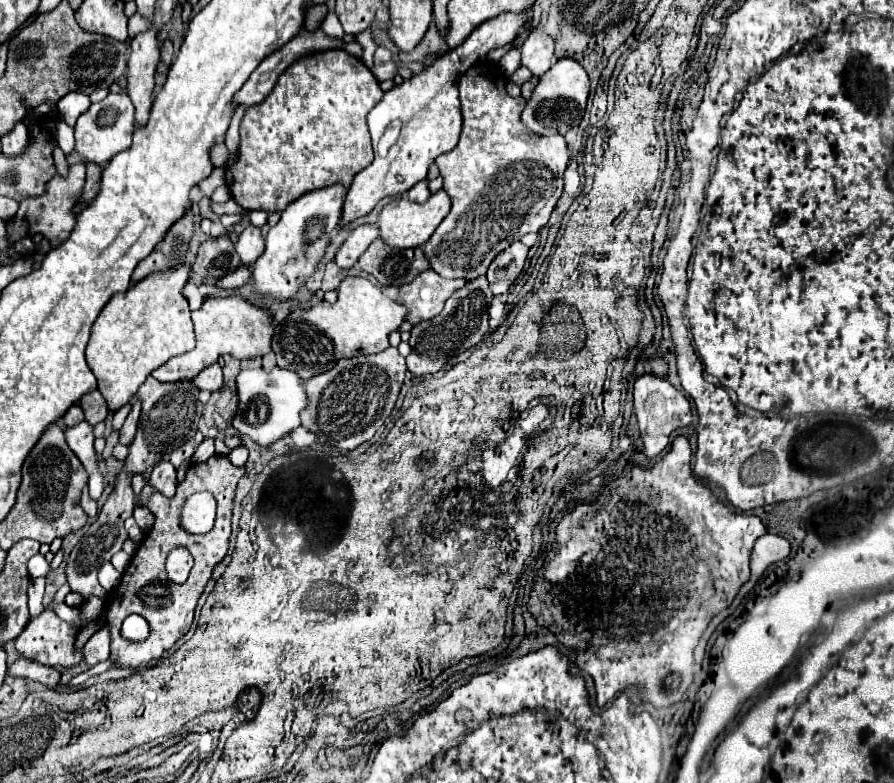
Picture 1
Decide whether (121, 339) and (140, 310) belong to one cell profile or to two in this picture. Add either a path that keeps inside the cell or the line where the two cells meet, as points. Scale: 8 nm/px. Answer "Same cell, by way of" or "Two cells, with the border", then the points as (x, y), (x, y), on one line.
Same cell, by way of (124, 324)

